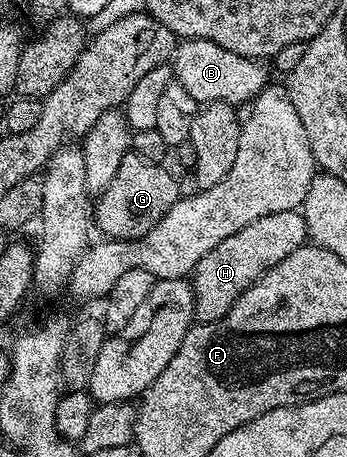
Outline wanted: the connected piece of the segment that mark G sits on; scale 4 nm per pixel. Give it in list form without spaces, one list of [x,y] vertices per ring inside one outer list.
[[[128,152],[121,160],[117,173],[109,188],[98,195],[93,202],[93,222],[104,239],[129,242],[136,238],[144,238],[173,208],[173,204],[181,197],[179,182],[167,171],[166,165],[142,159],[134,152]]]

